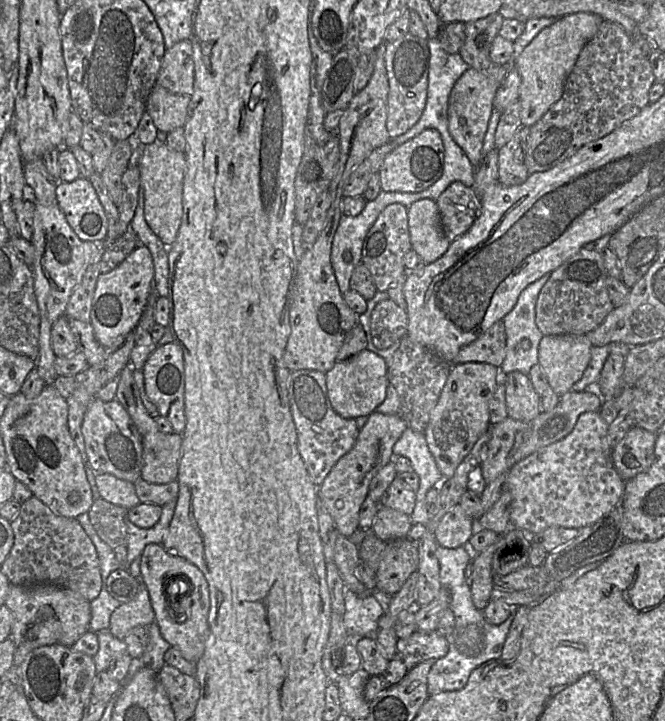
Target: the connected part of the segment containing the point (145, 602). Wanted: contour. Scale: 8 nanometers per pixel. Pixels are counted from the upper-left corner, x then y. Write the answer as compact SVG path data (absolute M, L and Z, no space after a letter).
M141 580L140 589L133 600L122 603L112 613L109 632L124 640L128 631L136 626L149 626L155 622L148 591Z

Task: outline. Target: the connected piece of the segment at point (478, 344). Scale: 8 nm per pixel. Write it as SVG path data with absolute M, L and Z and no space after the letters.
M503 320L494 323L475 341L463 346L454 364L483 362L501 367L506 356L506 332Z

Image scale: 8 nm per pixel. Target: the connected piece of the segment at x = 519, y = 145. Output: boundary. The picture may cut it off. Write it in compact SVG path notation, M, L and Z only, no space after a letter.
M522 126L506 145L498 149L498 181L502 185L520 185L529 176L525 165L527 134L528 127Z

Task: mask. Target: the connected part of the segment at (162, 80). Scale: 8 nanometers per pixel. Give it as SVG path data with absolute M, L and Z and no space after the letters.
M189 39L165 50L157 83L172 93L191 96L194 92L195 64Z

